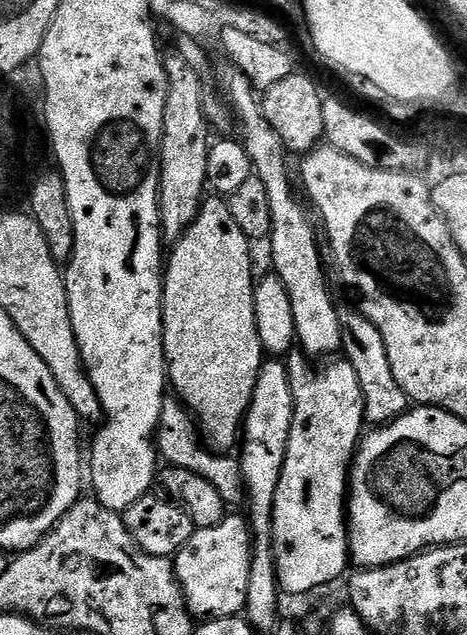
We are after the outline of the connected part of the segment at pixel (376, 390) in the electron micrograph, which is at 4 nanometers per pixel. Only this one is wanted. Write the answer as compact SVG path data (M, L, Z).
M342 306L337 313L341 322L343 358L349 362L351 369L355 369L355 377L359 377L359 389L363 389L366 424L374 428L383 427L410 410L411 400L407 393L403 393L403 389L399 389L395 373L391 373L391 361L387 361L387 345L379 329L375 329L375 325L371 325L371 321L367 321L367 317L363 317L363 313L356 306L348 306Z

